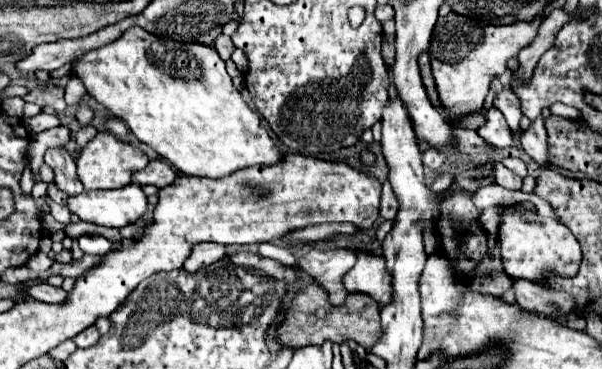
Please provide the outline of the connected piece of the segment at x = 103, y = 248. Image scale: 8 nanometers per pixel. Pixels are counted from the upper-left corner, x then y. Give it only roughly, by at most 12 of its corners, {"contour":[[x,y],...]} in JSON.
{"contour":[[81,235],[79,247],[89,255],[105,255],[111,243],[101,235]]}

